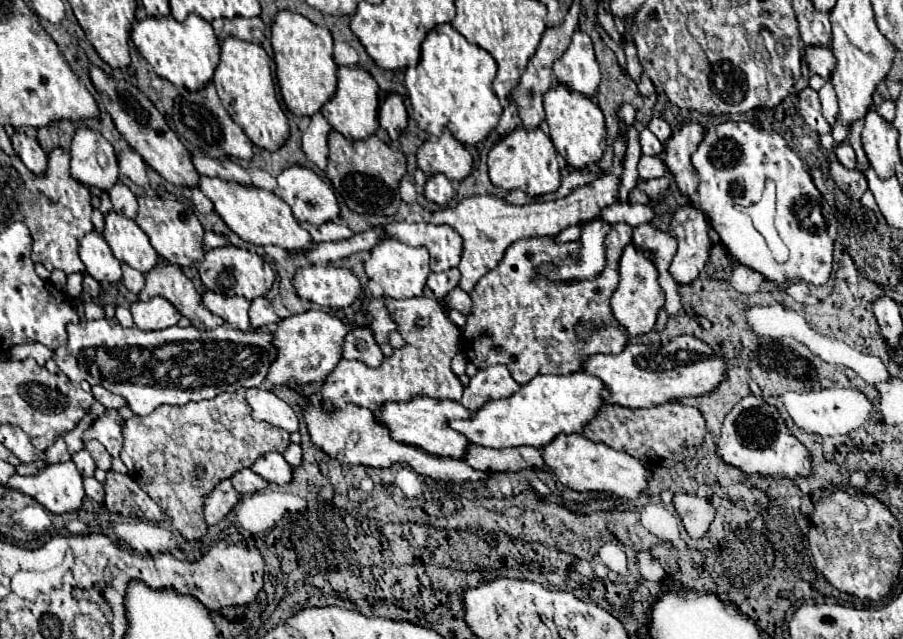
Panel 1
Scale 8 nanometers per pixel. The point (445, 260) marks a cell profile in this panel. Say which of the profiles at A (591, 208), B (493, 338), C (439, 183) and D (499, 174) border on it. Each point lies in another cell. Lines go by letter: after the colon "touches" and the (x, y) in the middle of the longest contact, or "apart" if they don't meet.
A: touches (457, 232)
B: apart
C: apart
D: apart

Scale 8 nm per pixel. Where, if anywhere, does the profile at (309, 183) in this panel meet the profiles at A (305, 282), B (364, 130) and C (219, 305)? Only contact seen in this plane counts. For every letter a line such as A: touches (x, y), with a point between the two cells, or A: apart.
A: apart
B: apart
C: apart

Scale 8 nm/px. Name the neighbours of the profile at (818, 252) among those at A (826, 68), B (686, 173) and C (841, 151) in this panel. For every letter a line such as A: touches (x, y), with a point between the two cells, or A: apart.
A: apart
B: touches (693, 164)
C: apart

